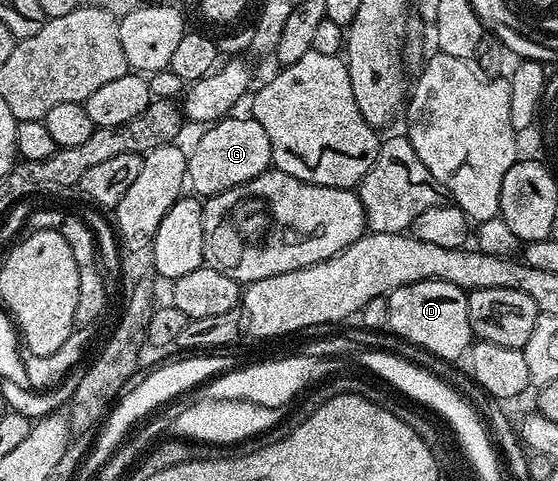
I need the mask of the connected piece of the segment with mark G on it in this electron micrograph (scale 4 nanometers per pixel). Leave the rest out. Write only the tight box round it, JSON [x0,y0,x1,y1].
[186,117,272,197]

